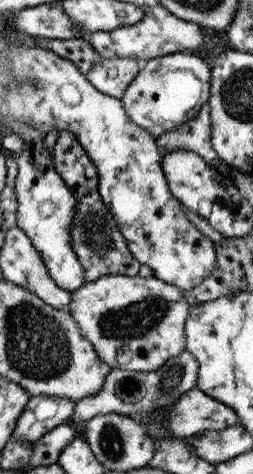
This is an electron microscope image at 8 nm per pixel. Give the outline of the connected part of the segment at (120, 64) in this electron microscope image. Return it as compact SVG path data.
M39 37L36 45L41 48L48 48L51 50L51 53L61 56L61 59L70 61L97 91L118 100L121 99L123 92L127 89L127 85L131 83L131 79L137 75L137 71L139 71L142 63L142 61L128 57L103 58L103 56L93 50L93 46L89 44L86 37L66 40L52 40Z

